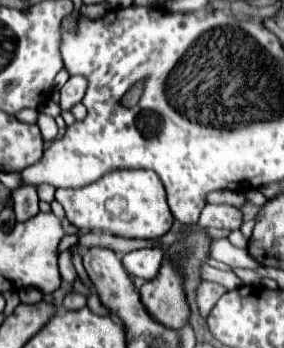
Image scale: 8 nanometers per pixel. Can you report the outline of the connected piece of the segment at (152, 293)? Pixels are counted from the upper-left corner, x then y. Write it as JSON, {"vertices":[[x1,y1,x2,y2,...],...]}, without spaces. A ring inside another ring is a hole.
{"vertices":[[164,260,160,274,140,288,140,300,146,312,170,330,180,330,188,322,188,304,184,300,182,276,176,266]]}

